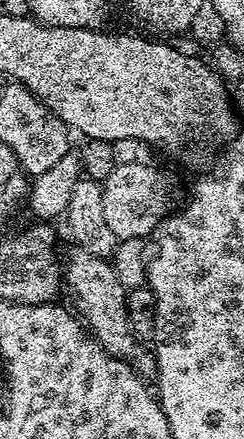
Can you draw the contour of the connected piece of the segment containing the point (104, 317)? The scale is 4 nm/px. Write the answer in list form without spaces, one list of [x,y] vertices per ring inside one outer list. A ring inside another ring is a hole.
[[[76,247],[73,250],[68,261],[66,257],[63,262],[62,277],[66,282],[67,292],[69,289],[76,300],[75,308],[79,316],[86,322],[92,336],[103,345],[107,353],[128,362],[137,373],[155,374],[156,358],[149,350],[148,353],[144,350],[147,348],[132,331],[132,324],[128,318],[128,295],[123,283],[119,281],[113,262],[107,257],[94,255],[90,249]]]

